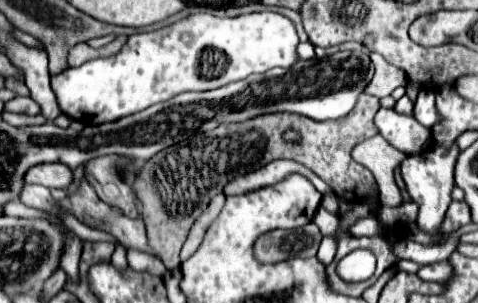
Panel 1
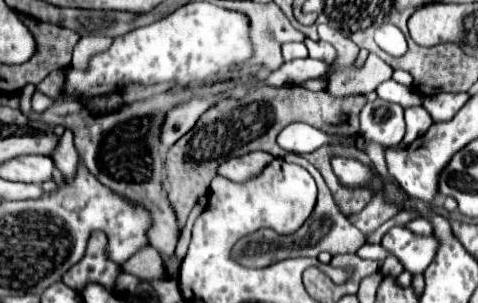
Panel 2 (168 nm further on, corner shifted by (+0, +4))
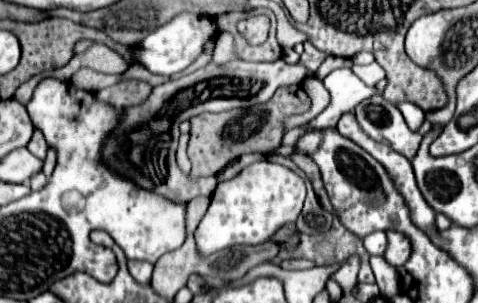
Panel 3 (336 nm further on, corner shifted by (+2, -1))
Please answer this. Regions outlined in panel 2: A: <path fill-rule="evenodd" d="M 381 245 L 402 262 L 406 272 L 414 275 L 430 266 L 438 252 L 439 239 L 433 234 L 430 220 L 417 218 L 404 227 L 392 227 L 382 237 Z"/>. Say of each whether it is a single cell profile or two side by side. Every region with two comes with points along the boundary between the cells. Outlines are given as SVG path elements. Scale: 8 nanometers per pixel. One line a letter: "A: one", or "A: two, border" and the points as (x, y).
A: two, border (404, 226), (407, 226), (417, 234), (433, 234)

